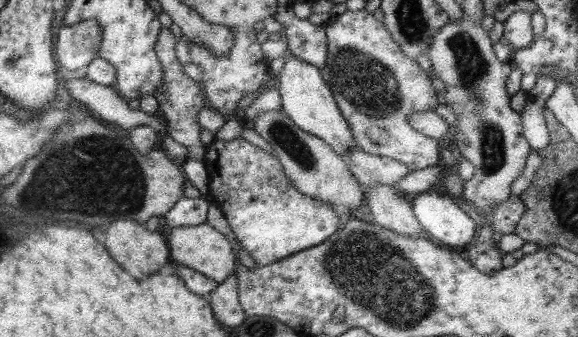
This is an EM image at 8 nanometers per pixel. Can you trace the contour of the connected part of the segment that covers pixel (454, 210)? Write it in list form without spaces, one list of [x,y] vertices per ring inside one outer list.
[[[438,189],[418,193],[411,204],[423,231],[443,244],[462,247],[477,233],[473,215]]]

